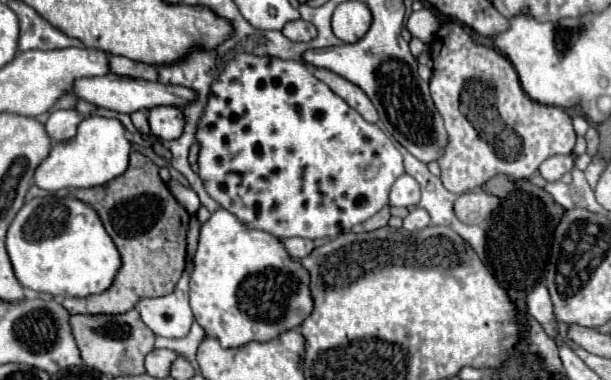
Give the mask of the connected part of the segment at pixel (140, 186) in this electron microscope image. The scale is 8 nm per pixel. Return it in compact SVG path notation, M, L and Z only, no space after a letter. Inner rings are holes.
M131 152L127 170L107 186L77 190L75 198L93 206L109 236L115 240L123 266L115 276L109 292L87 298L65 298L63 304L71 314L125 314L143 298L165 296L175 290L185 268L185 236L189 228L187 210L175 200L159 176L159 168L141 152ZM177 204L177 224L175 224ZM165 228L165 230L159 230ZM159 240L159 246L155 244Z

